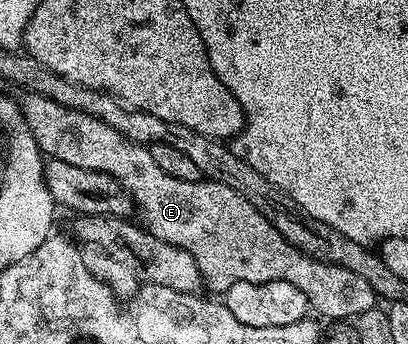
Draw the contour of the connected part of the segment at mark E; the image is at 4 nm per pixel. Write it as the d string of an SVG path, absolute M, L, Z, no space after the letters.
M23 92L20 97L17 100L18 106L25 114L44 157L73 162L73 166L85 166L89 170L101 170L117 178L117 182L125 186L131 201L135 203L142 227L165 242L173 242L173 246L181 246L181 250L189 250L189 254L193 254L193 262L197 262L201 270L204 285L208 289L211 287L215 294L227 292L229 286L236 282L289 282L297 286L301 294L305 294L308 305L314 311L316 308L324 321L339 320L335 322L350 321L347 320L350 316L351 319L358 318L365 314L365 310L376 307L377 297L373 286L369 286L361 274L353 274L353 270L345 270L345 266L340 264L326 264L317 258L309 258L309 254L297 250L297 246L290 244L279 233L277 226L269 222L269 218L265 218L265 214L261 214L261 210L257 210L253 202L249 202L237 190L206 178L197 181L175 178L157 166L150 147L133 142L125 134L113 130L113 126L76 108L61 106L53 102L53 98L45 98L36 92Z

